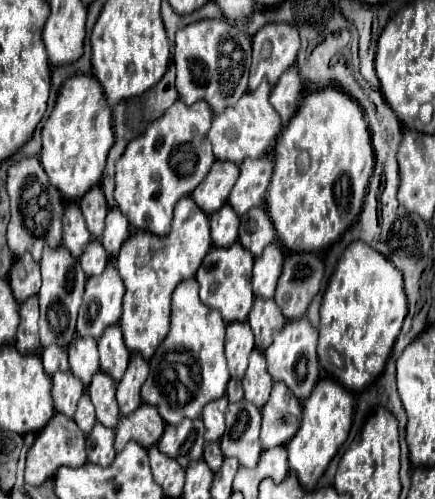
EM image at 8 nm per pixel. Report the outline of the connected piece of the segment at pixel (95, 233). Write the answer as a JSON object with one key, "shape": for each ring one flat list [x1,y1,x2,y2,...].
{"shape":[[94,187,92,191,88,191,88,195,82,197,80,209,86,217,86,225,88,225,88,231,92,233,92,239,100,239,104,231,104,219,108,213,108,205,100,187]]}

